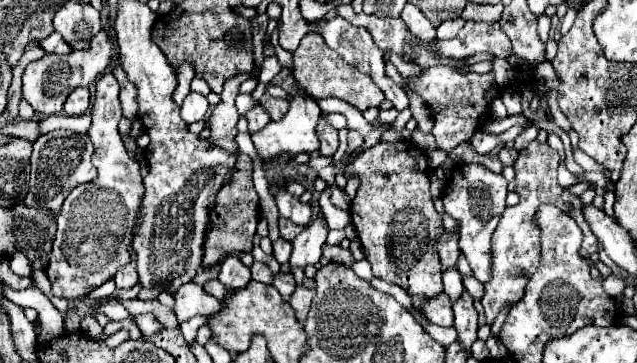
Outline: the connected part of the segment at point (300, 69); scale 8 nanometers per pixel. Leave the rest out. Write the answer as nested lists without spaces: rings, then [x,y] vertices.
[[[308,33],[302,37],[298,49],[294,51],[292,77],[296,85],[312,99],[340,97],[354,105],[358,111],[366,111],[368,107],[380,107],[380,103],[384,101],[384,93],[378,89],[374,79],[338,57],[338,53],[334,53],[334,49],[330,49],[318,33]]]

